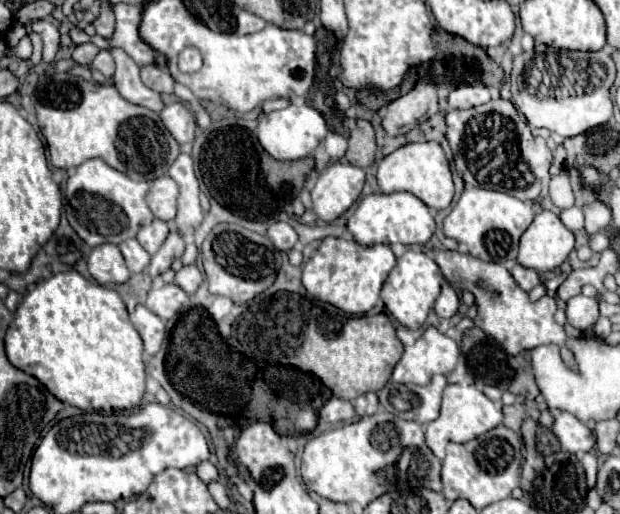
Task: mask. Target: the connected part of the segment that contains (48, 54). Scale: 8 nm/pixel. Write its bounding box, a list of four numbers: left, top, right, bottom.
[31,20,59,64]

